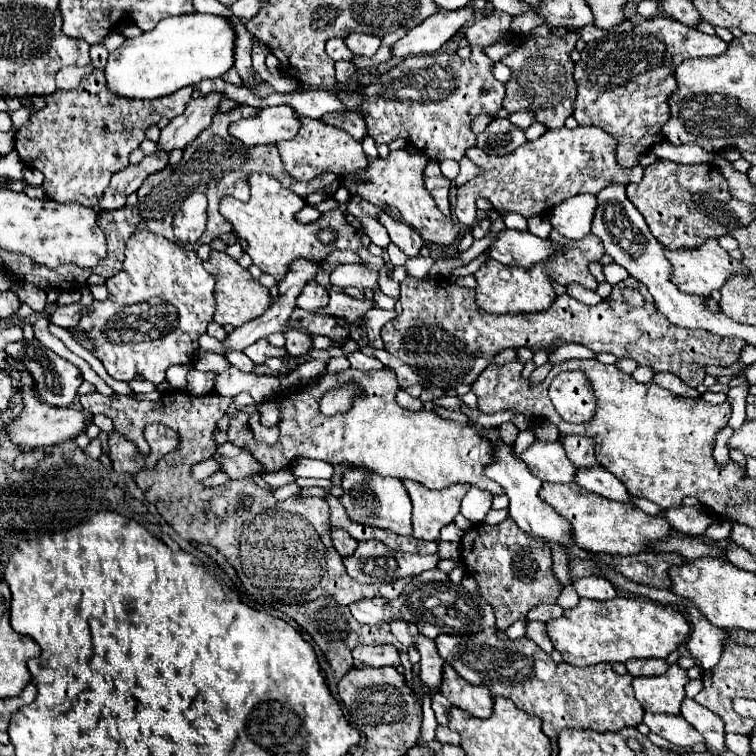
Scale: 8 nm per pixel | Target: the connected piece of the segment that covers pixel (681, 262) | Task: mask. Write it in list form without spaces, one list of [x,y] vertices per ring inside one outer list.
[[[708,238],[700,248],[680,248],[680,250],[664,248],[664,254],[672,264],[672,276],[670,276],[672,284],[676,284],[682,292],[688,294],[710,296],[712,290],[722,288],[722,284],[730,278],[732,272],[744,272],[742,264],[738,260],[732,260],[728,252],[722,250],[714,238]]]

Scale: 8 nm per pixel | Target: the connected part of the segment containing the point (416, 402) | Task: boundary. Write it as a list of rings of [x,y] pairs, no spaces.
[[[398,390],[396,400],[398,400],[398,404],[400,404],[402,408],[406,408],[406,410],[422,410],[422,402],[420,402],[420,398],[412,398],[412,396],[408,396],[404,390]]]

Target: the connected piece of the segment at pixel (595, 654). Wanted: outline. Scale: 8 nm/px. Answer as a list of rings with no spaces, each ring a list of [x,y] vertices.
[[[616,596],[608,602],[582,598],[576,608],[564,610],[564,616],[548,622],[548,636],[564,662],[572,666],[590,666],[598,662],[628,662],[634,658],[666,658],[686,640],[690,624],[682,612],[672,606],[652,602],[642,596]]]

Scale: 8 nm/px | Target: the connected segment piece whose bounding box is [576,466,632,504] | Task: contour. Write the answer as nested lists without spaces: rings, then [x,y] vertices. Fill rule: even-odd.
[[[594,466],[590,470],[578,468],[576,484],[580,484],[582,488],[586,488],[598,496],[604,496],[608,500],[632,504],[632,496],[628,492],[628,488],[612,472],[608,472],[602,466]]]

